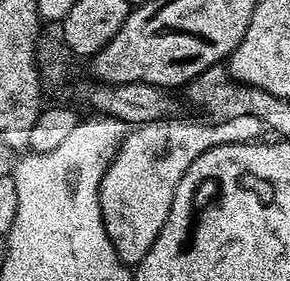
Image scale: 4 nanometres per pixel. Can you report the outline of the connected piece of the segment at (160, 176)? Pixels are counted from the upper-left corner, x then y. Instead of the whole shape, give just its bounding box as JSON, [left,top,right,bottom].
[101,115,267,265]

